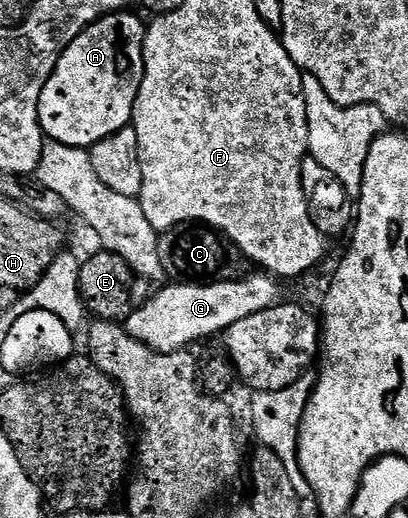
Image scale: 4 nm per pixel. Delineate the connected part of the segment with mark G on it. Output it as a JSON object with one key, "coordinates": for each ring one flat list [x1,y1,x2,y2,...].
{"coordinates":[[248,274,242,280,171,282,160,287,152,300,136,307,125,321,127,333,155,352,182,352,206,336,226,333,241,318,280,303,280,281,270,274]]}

